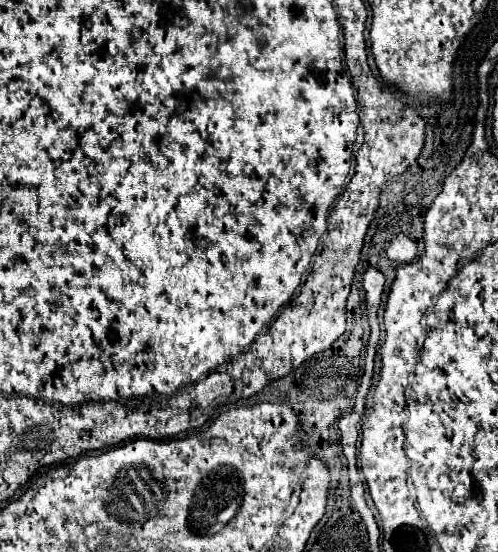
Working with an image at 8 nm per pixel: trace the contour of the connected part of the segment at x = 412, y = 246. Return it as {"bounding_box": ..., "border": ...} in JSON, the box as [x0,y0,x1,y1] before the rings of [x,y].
{"bounding_box":[386,234,418,264],"border":[[[396,234],[396,236],[392,236],[386,254],[388,254],[390,260],[396,260],[400,264],[412,262],[418,254],[418,244],[414,240],[410,240],[408,236],[404,236],[404,234]]]}

